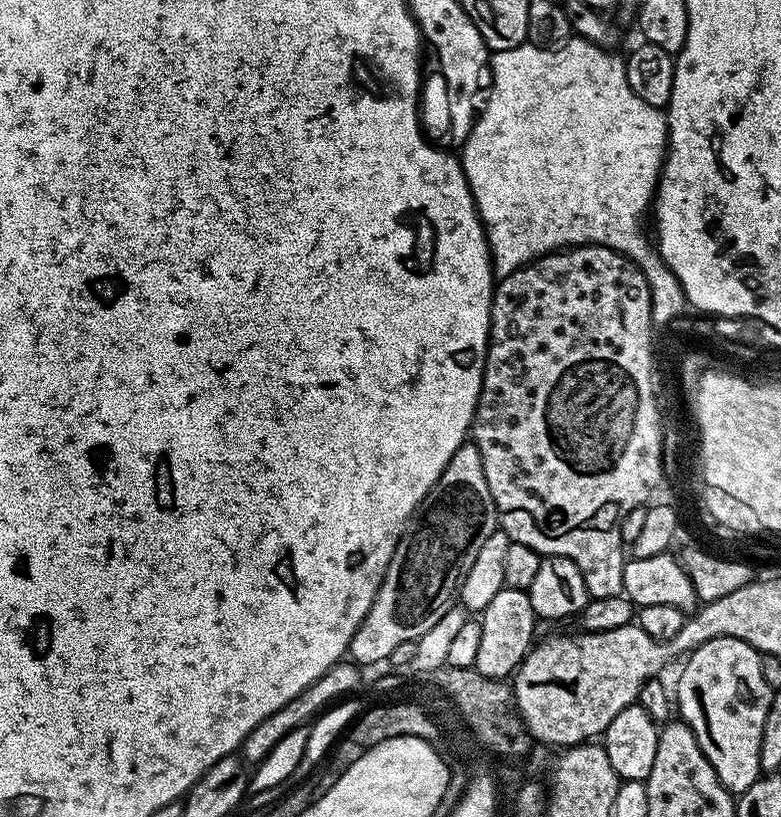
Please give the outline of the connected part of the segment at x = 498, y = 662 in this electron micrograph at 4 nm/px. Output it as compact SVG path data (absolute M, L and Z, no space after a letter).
M506 587L498 590L498 594L494 594L494 599L490 601L490 606L479 613L478 619L482 626L482 643L478 645L475 670L486 678L507 681L520 667L537 639L538 617L534 606L530 606L528 593Z

